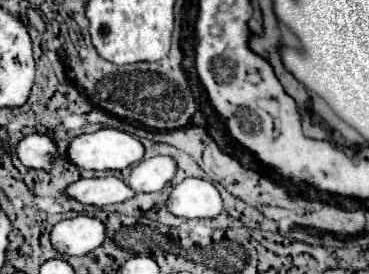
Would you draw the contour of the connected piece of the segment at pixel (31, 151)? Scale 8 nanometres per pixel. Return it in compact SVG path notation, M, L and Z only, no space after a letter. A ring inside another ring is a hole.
M30 134L16 144L16 156L26 168L50 168L50 162L58 158L58 150L52 138L44 134Z

